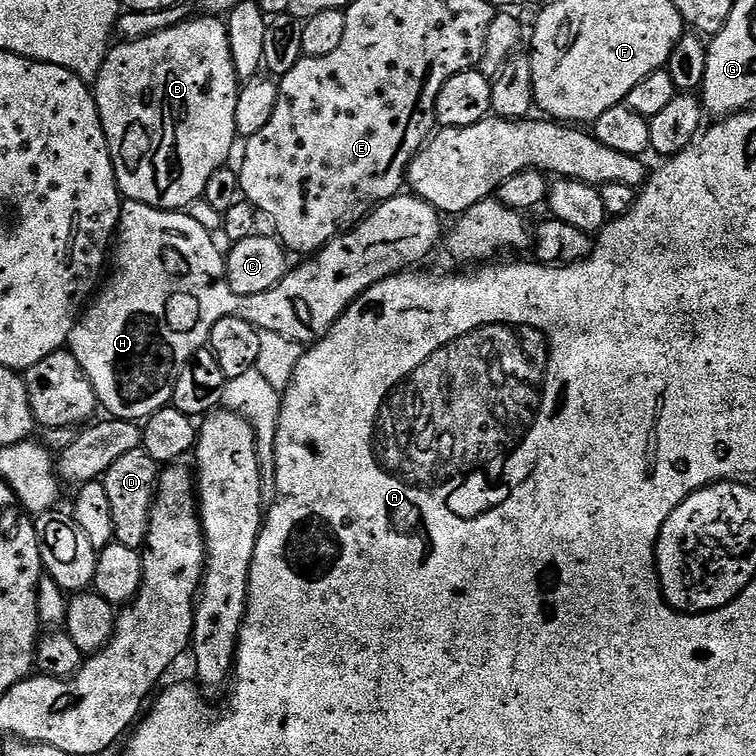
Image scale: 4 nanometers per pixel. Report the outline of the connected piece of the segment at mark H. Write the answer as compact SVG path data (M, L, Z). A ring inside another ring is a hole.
M124 200L120 206L120 227L118 235L114 240L114 256L116 252L116 261L111 261L110 272L112 268L112 277L108 281L103 281L102 287L99 289L98 295L87 305L86 311L76 321L76 325L72 328L70 337L70 351L72 357L82 366L82 370L86 374L86 378L94 386L96 391L96 399L99 407L104 408L109 417L117 420L130 420L135 422L143 422L149 416L153 416L158 410L169 407L172 403L172 395L178 386L178 378L182 374L182 370L192 361L192 355L201 351L208 344L208 335L214 330L214 326L218 322L222 322L222 318L227 316L239 316L245 310L245 297L234 294L230 290L230 282L228 281L228 266L226 256L223 251L212 245L212 236L206 229L200 225L201 221L195 216L189 216L187 211L167 212L161 208L151 208L145 204L139 204L133 200Z

